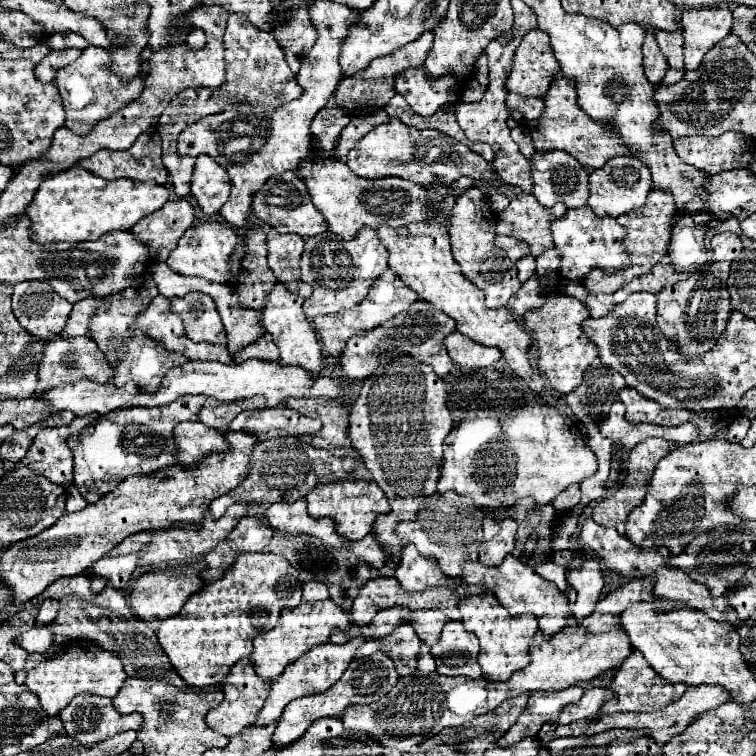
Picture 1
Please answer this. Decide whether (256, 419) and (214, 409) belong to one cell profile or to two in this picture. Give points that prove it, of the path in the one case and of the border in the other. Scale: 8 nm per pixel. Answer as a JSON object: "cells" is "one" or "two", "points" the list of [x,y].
{"cells":"two","points":[[225,428],[227,425],[230,425],[230,422],[240,412],[249,409],[265,408],[267,405]]}

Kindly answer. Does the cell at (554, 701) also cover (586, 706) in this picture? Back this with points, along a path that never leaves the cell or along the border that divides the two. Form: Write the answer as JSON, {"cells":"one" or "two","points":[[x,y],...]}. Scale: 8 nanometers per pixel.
{"cells":"two","points":[[556,722],[557,719],[560,717],[562,710],[568,704],[580,700],[580,698],[582,698],[582,696],[584,695],[586,689]]}

